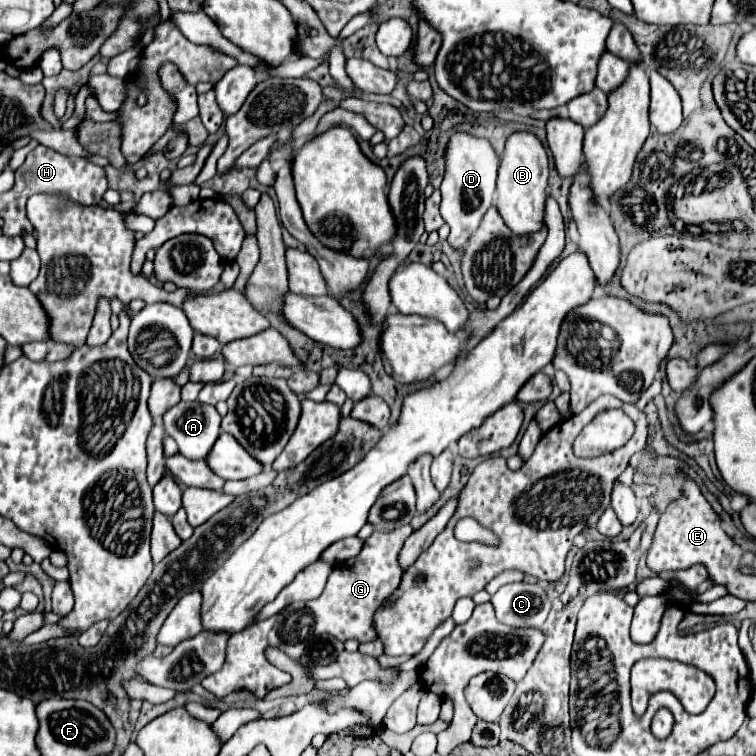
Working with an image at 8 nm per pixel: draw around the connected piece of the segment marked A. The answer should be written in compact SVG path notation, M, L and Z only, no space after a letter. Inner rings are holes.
M180 401L164 413L166 433L178 443L180 455L192 461L206 461L216 439L222 433L220 413L200 401Z

